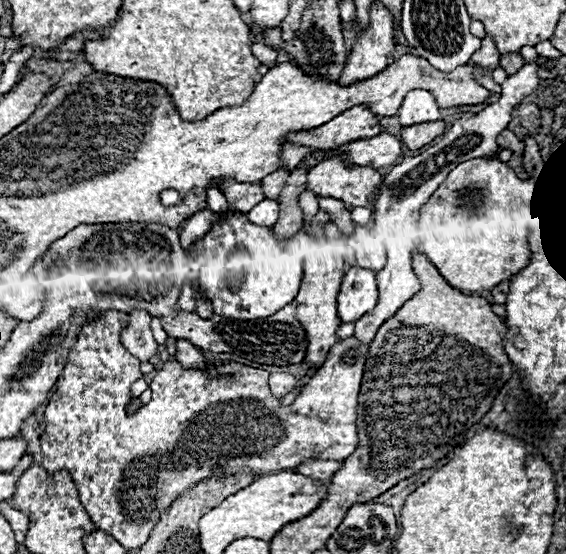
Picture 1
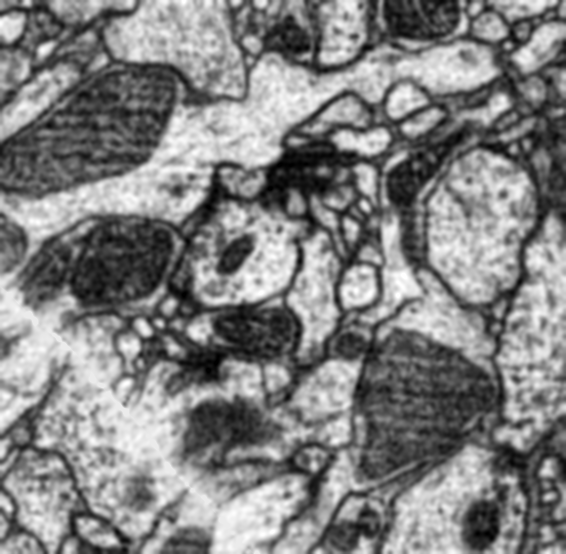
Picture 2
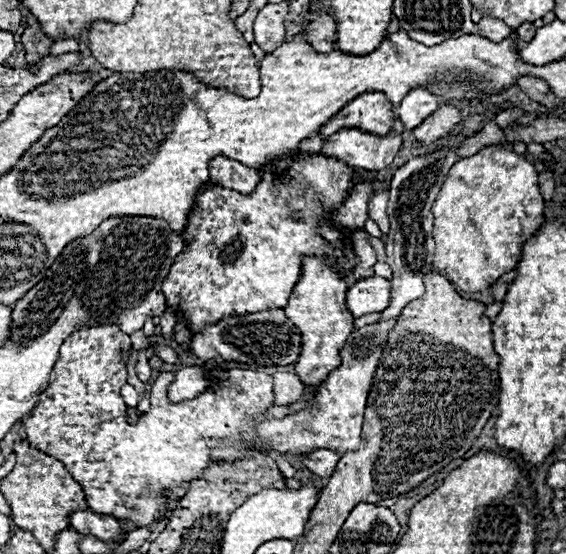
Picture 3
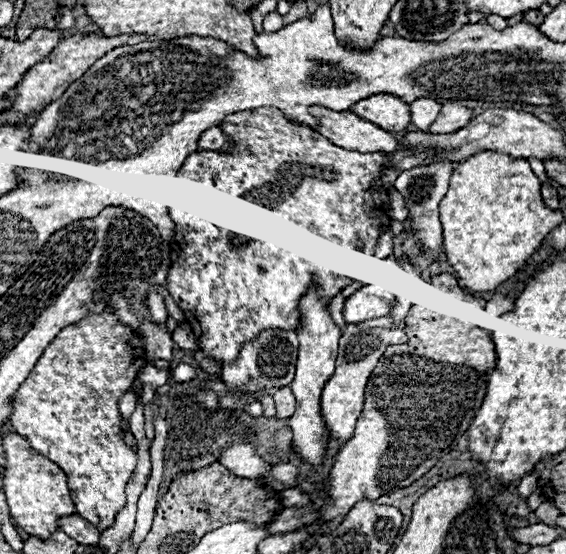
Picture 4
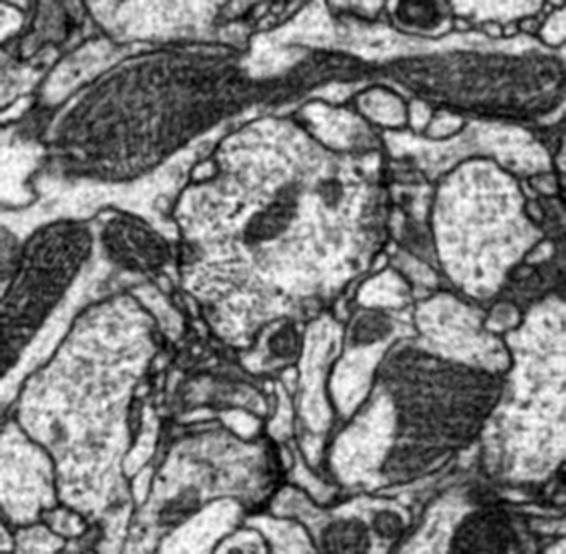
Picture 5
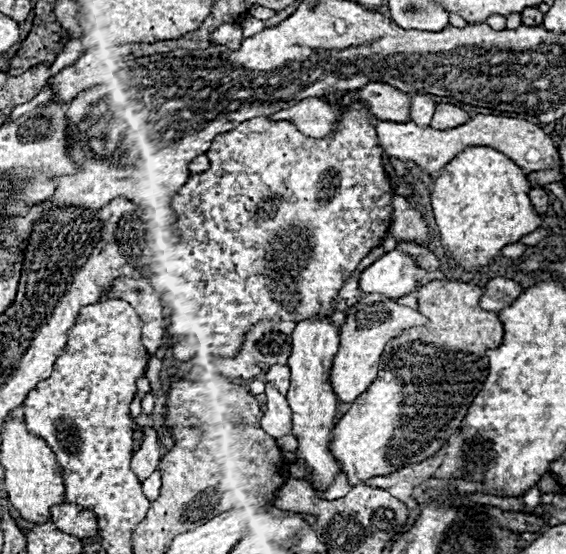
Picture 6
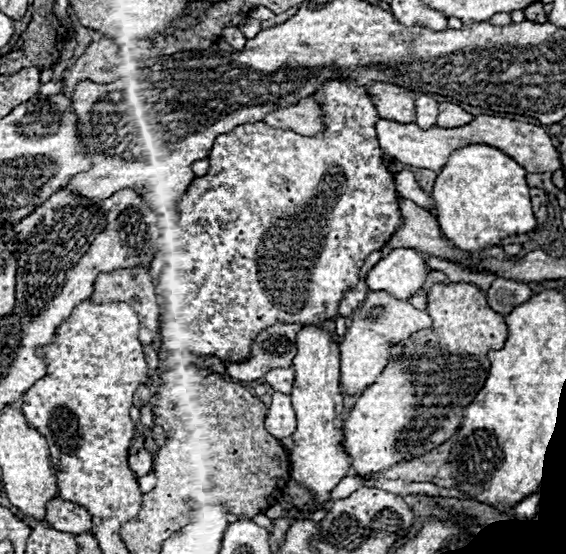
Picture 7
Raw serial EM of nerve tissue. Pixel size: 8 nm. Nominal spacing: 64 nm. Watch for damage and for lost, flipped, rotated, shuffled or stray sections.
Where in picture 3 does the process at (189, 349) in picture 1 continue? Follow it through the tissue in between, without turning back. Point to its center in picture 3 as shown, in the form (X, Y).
(163, 352)

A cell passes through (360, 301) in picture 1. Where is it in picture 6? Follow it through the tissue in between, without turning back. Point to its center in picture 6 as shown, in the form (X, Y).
(395, 274)

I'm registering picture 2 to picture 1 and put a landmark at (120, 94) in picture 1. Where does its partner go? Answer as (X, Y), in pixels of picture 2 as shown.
(134, 87)

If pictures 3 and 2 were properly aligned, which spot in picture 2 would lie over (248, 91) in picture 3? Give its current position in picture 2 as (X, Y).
(240, 92)

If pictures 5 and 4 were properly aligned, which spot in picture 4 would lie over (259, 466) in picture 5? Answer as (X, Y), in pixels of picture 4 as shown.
(258, 492)

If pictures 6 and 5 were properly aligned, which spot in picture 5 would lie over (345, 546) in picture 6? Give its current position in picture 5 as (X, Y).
(347, 553)

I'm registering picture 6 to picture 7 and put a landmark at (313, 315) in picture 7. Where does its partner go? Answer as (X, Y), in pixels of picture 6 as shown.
(311, 314)

